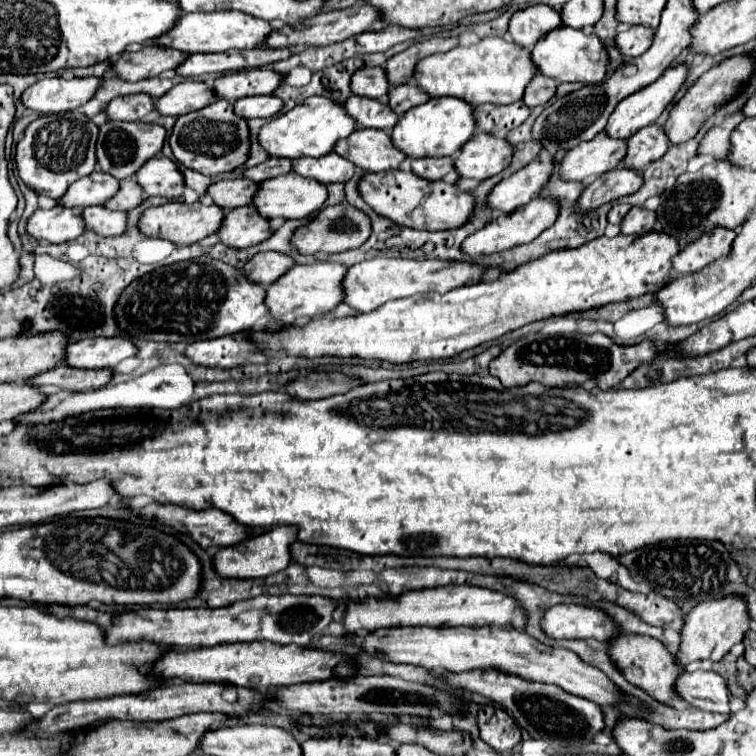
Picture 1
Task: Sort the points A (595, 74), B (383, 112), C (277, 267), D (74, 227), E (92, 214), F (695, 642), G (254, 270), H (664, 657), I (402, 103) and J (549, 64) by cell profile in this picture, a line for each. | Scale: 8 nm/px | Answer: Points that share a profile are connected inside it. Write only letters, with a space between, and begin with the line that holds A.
A J
B
C G
D
E
F
H
I

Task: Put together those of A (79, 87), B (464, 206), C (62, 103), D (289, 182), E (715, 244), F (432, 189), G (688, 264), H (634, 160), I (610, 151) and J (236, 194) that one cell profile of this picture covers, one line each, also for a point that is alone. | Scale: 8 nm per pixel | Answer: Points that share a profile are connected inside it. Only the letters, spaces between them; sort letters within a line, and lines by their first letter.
A C
B F
D
E G
H
I
J

